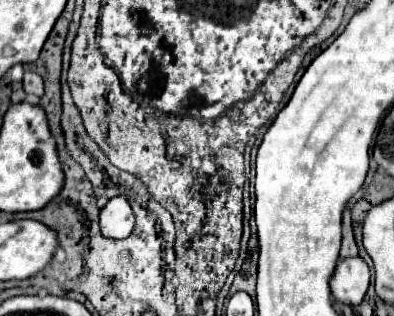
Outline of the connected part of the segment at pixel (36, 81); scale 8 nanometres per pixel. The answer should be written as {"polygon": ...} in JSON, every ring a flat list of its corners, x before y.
{"polygon":[[25,72,25,76,23,76,23,90,27,94,41,96,43,94,43,78,39,74,35,74,35,72]]}

